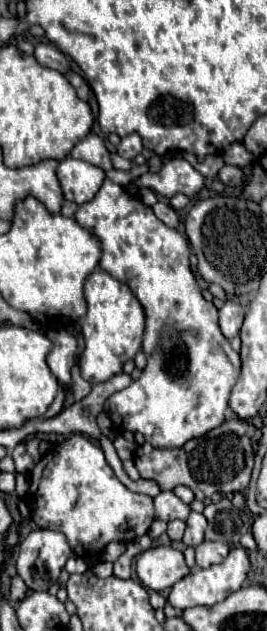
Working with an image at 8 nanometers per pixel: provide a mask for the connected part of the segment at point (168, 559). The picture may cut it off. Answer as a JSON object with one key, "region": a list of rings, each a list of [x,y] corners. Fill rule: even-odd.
{"region":[[[153,547],[137,557],[135,573],[147,589],[165,591],[183,579],[191,569],[185,557],[175,547]]]}

